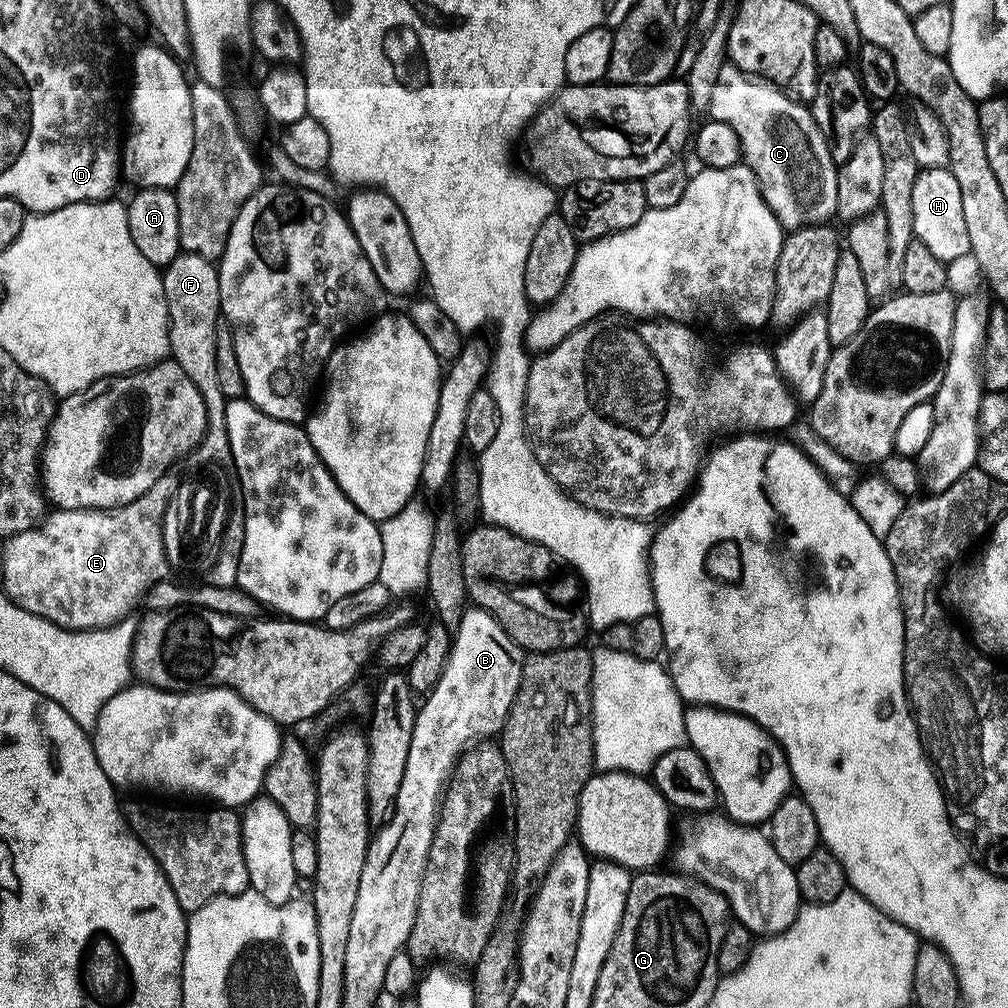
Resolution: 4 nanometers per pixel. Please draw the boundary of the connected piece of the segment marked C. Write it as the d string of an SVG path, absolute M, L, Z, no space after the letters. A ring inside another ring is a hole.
M725 62L722 70L718 70L718 82L714 82L714 94L706 112L711 119L729 124L734 134L738 134L743 163L756 175L756 183L764 194L764 200L776 215L781 228L795 230L804 228L807 224L831 221L836 216L838 166L830 158L830 150L814 122L811 111L801 101L776 85L761 82L741 72L735 64Z

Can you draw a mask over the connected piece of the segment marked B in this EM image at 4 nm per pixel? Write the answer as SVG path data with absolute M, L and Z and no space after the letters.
M472 606L463 613L454 631L452 649L442 678L436 683L436 689L427 693L425 700L428 701L419 705L410 754L406 758L406 774L402 774L402 786L398 790L394 811L387 823L375 833L380 839L380 848L376 848L380 856L384 856L384 852L392 852L392 848L396 848L402 858L419 859L425 855L427 841L423 836L408 832L408 836L400 839L404 820L420 820L425 828L432 825L432 818L439 815L446 785L457 767L456 759L463 754L464 747L466 752L473 742L487 741L504 727L504 720L516 703L525 659L522 649L486 610Z

